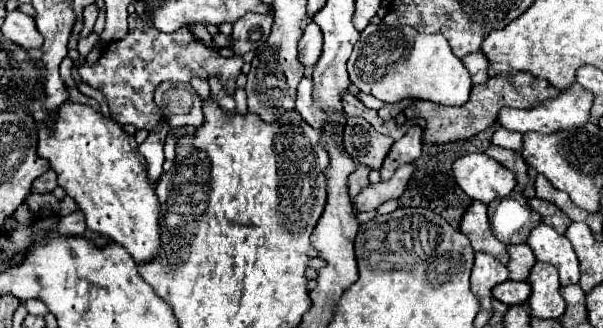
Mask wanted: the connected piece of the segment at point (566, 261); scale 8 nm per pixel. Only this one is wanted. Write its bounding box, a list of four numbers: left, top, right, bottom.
[527,224,579,286]

